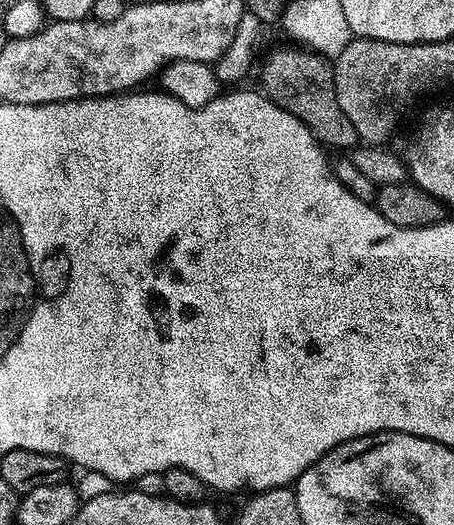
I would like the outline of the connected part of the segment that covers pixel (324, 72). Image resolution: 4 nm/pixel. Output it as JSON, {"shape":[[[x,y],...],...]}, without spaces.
{"shape":[[[291,48],[288,54],[279,54],[268,64],[263,76],[262,89],[285,112],[293,112],[301,124],[313,132],[315,139],[324,147],[336,146],[339,152],[347,152],[360,145],[357,128],[353,128],[349,116],[337,104],[335,71],[326,57],[301,48]]]}

